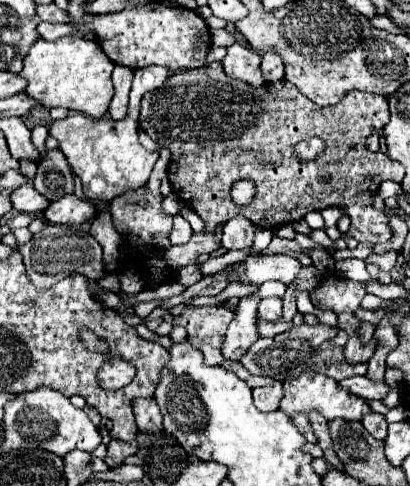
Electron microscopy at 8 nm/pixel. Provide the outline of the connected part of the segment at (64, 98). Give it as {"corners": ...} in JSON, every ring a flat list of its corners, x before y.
{"corners":[[68,35,58,41,38,39,30,47,20,75,28,81,26,93,30,99,38,99,44,109,66,107,78,113,86,113,88,117,102,117,114,97,110,79,112,69,114,63,106,57,96,41,88,41,80,35]]}

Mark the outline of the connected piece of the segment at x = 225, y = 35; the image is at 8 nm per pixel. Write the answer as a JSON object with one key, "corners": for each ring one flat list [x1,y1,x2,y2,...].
{"corners":[[218,29,218,31,212,31,212,45,218,45,218,47,228,47,232,45,236,39,230,31,226,29]]}

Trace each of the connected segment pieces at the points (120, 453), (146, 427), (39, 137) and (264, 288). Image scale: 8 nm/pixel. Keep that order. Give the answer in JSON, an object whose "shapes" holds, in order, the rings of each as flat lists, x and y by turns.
{"shapes":[[[110,441,108,443,108,455,106,455,106,463,110,467,118,467,122,465,122,459,128,457,128,455,134,455,138,451,138,443,132,441,132,443,122,443,122,441]],[[134,399,132,407,140,433,162,431,162,415,154,399]],[[36,125,32,129,32,143,38,147,40,157,44,157,44,153,46,153,46,145,44,145,46,137,48,137,48,127,46,125]],[[266,281,258,289,260,299,264,299,264,297,284,297,284,293,286,293,286,285,278,283,278,281]]]}

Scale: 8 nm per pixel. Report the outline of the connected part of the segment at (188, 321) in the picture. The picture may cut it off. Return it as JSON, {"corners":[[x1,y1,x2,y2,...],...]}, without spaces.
{"corners":[[186,307,182,315,174,317,174,325,180,325,188,331,188,343,202,351,206,365,220,365,224,361,220,347,226,335,226,327,232,319,234,319,234,313,226,307]]}

